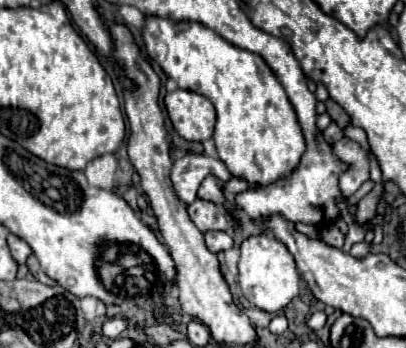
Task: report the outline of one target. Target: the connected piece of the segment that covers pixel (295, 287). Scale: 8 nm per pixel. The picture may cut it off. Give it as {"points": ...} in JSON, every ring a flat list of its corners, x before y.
{"points":[[265,234,243,240,239,258,239,286,243,290,243,296,253,306,271,314,281,312,299,294,299,282,301,278,297,274,295,260,283,242]]}

